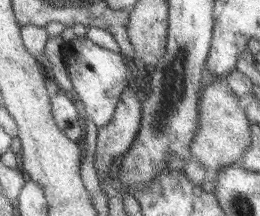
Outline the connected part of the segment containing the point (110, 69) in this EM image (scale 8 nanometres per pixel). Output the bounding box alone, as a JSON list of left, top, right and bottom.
[62,36,131,127]

